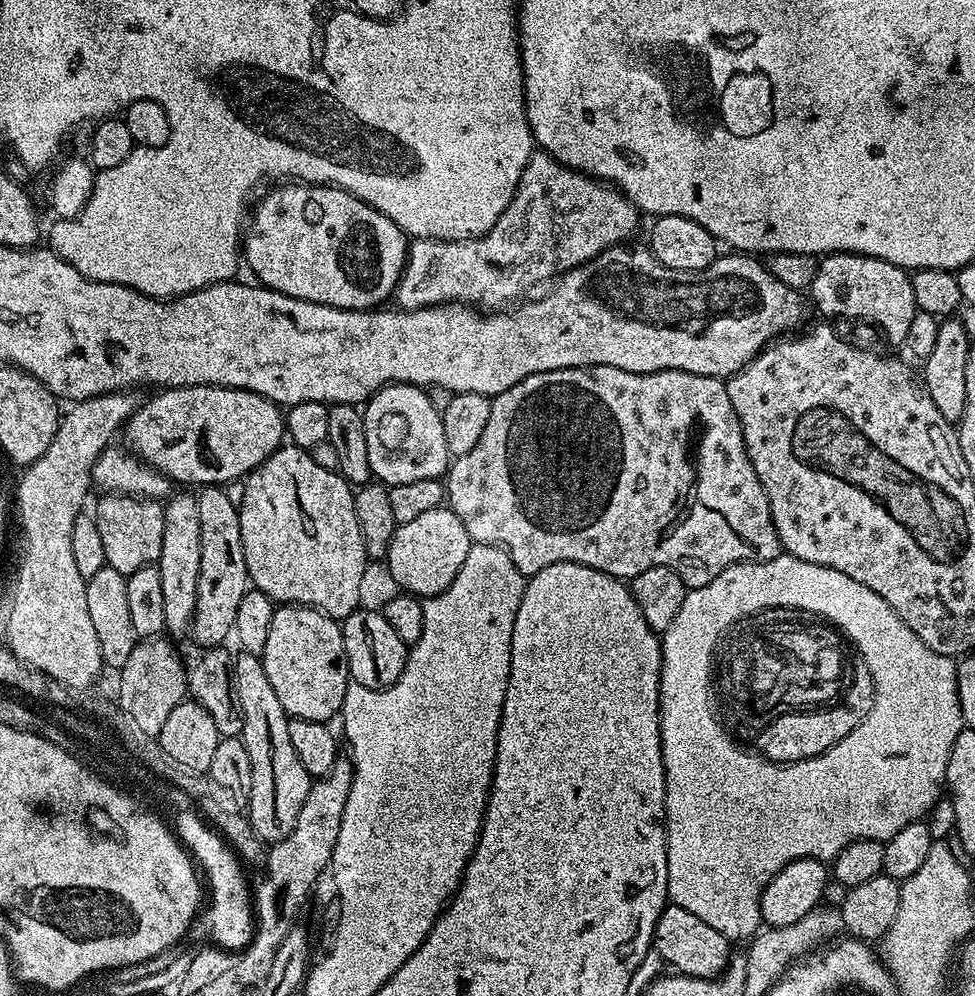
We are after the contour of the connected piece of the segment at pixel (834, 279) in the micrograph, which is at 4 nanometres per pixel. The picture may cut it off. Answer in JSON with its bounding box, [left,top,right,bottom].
[810,252,918,345]

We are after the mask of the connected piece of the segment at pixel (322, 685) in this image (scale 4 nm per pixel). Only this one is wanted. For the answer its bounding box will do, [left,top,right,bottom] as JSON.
[262,604,350,722]

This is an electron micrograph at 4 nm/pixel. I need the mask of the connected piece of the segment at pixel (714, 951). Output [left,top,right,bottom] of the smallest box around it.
[652,903,730,980]

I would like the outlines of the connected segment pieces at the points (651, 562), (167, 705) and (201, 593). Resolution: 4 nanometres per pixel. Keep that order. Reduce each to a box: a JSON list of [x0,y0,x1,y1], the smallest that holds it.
[[446,364,781,588],[118,638,188,737],[190,486,250,650]]

